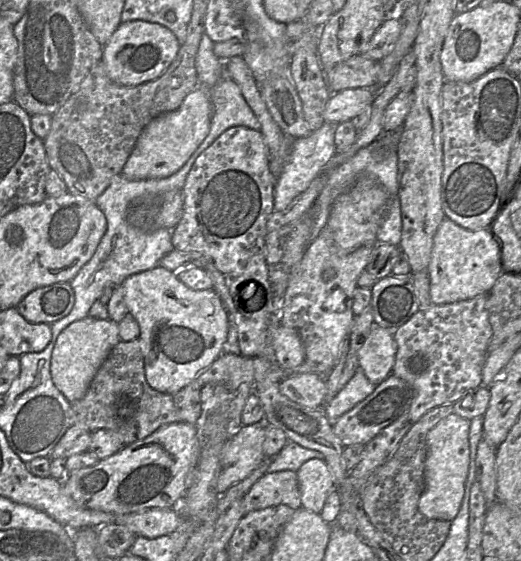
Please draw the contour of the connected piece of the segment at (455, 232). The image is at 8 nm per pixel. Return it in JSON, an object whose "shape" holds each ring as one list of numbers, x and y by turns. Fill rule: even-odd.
{"shape":[[444,217,434,236,427,268,431,302,444,305,487,294,501,275,499,263,500,245,490,228,471,231]]}

